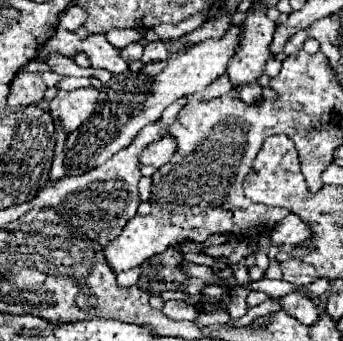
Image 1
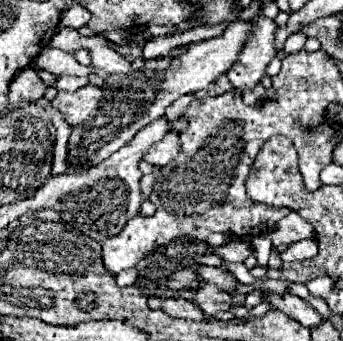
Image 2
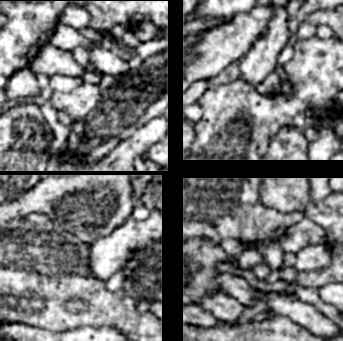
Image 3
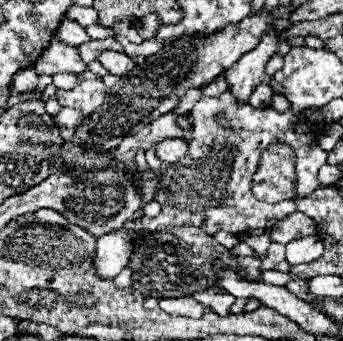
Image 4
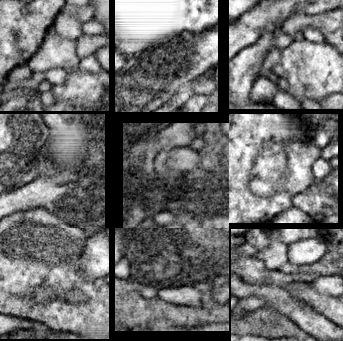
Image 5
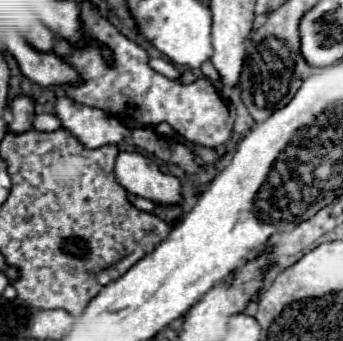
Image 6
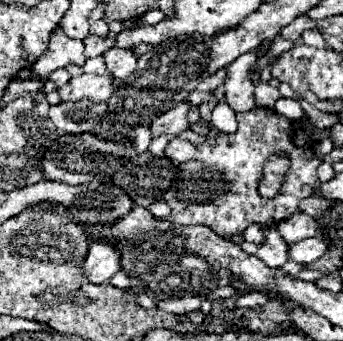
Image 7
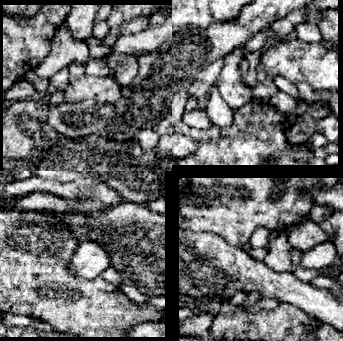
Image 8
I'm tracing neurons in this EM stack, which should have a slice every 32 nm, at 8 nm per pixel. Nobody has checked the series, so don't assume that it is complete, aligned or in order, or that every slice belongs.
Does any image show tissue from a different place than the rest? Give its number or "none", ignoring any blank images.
6

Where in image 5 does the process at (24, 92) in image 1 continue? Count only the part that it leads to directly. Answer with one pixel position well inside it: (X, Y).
(21, 74)

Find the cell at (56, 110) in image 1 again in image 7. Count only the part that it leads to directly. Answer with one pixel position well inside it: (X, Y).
(97, 88)

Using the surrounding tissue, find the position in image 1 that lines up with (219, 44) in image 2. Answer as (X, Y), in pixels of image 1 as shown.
(219, 44)

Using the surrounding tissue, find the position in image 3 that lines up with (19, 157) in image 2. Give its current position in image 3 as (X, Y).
(15, 158)

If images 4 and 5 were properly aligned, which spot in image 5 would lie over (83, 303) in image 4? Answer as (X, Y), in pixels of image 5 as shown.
(77, 301)

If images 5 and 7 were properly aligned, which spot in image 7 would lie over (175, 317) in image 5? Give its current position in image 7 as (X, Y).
(175, 328)

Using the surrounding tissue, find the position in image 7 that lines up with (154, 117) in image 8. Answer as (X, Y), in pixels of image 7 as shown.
(152, 112)

